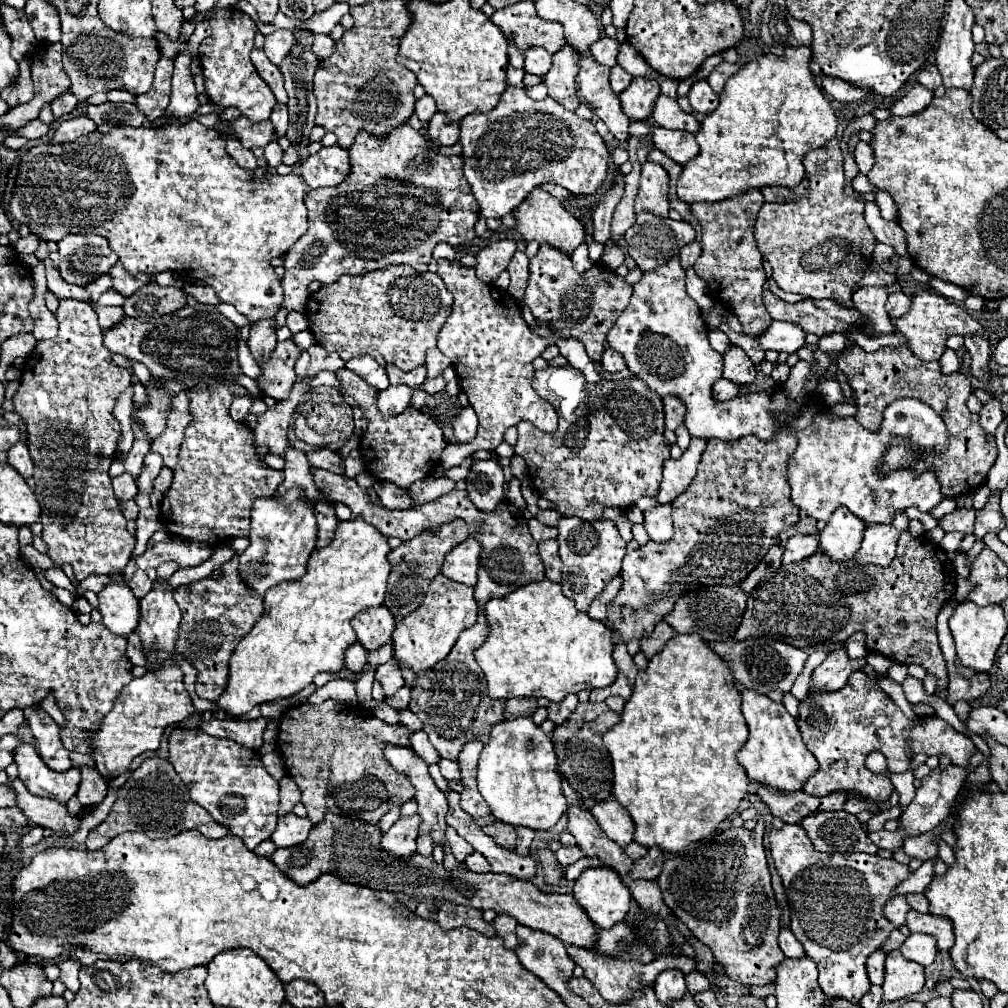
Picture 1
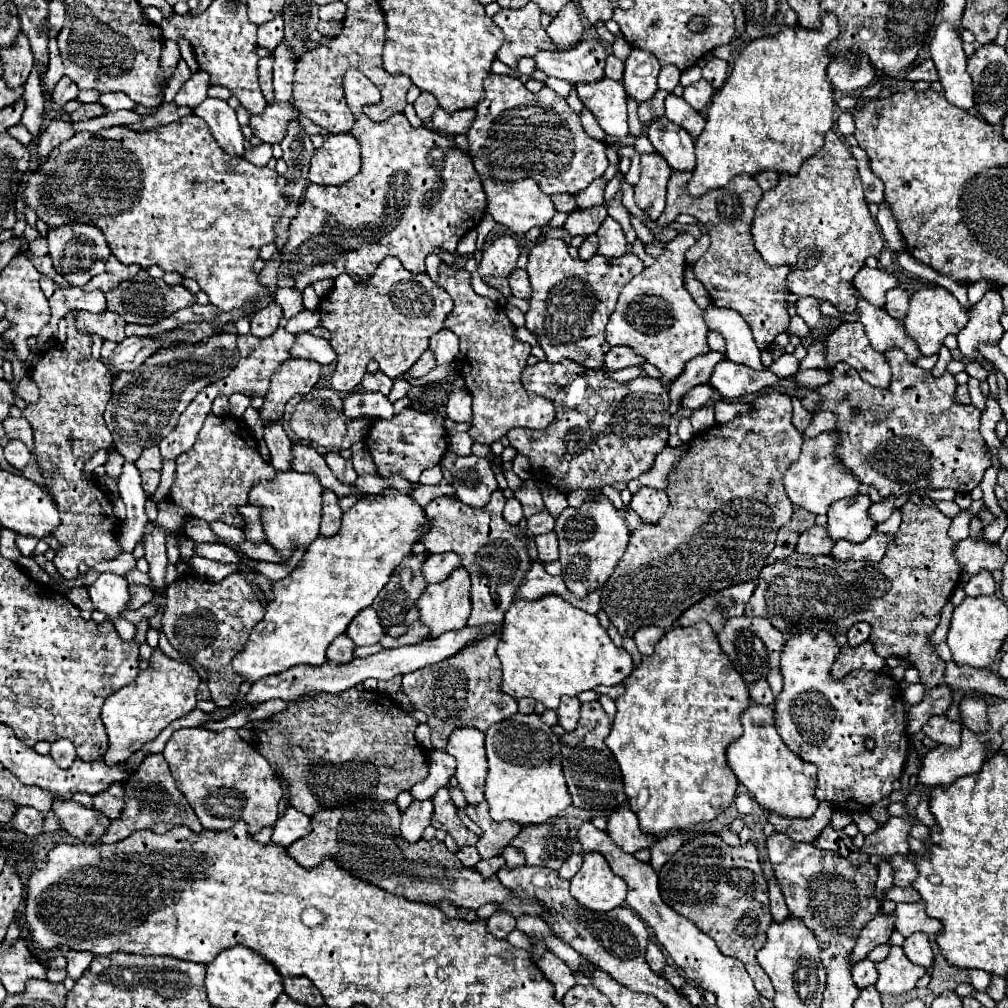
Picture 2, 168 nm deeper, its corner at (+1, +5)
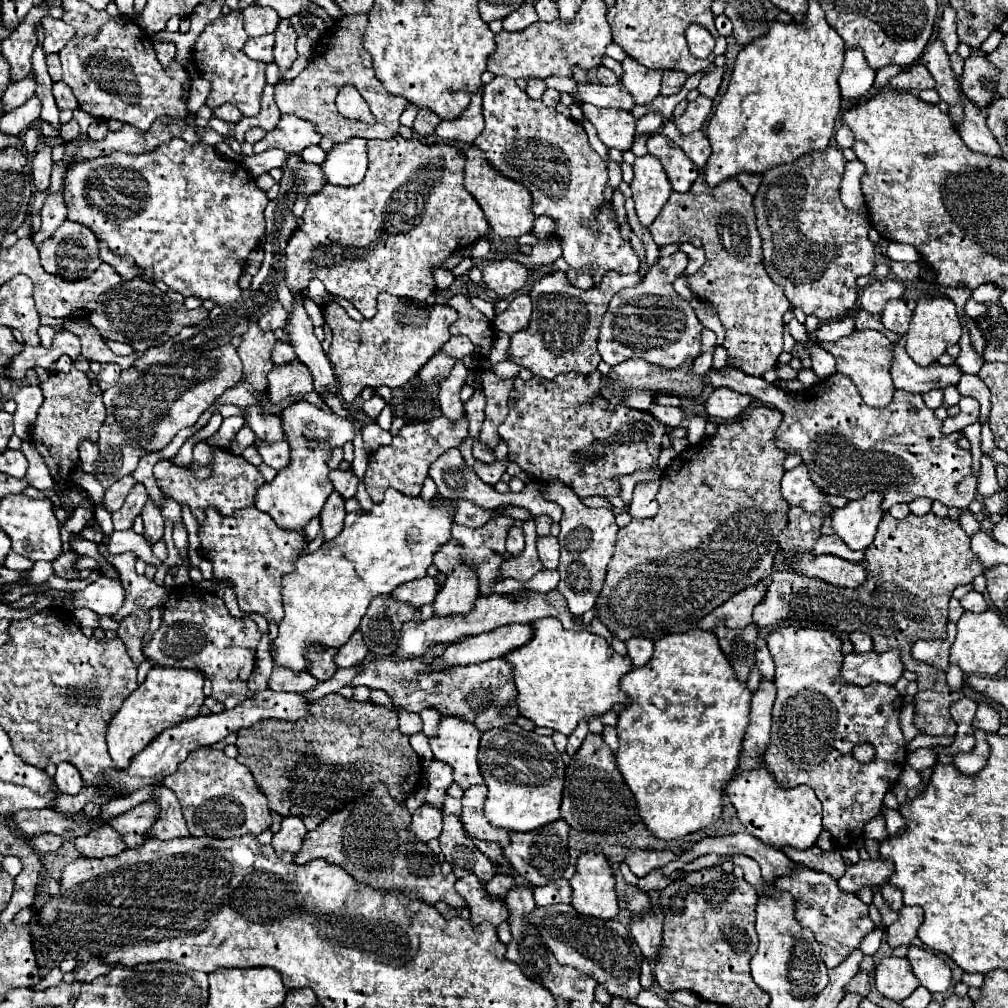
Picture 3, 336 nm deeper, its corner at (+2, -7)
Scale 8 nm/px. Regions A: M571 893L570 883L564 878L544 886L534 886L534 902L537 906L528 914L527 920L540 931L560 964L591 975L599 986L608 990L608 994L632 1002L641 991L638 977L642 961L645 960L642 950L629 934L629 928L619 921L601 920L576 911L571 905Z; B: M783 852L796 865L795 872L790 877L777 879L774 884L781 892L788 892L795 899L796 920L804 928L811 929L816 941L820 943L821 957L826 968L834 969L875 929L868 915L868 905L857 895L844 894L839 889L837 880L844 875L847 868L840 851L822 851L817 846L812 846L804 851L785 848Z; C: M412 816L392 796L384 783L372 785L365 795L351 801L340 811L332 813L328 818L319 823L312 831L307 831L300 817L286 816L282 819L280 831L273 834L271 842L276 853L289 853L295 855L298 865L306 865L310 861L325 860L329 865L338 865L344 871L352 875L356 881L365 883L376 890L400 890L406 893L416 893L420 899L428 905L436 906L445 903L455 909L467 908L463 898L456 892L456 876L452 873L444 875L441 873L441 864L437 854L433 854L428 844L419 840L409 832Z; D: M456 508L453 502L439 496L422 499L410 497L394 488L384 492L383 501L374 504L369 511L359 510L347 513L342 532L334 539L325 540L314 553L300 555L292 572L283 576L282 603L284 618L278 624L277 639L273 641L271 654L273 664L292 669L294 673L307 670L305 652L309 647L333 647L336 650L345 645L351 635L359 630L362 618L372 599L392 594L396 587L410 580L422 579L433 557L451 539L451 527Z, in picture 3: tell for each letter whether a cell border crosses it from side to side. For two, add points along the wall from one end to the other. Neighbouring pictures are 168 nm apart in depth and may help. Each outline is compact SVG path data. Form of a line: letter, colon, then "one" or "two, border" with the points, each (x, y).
A: two, border (570, 904), (559, 902), (552, 905), (537, 906)
B: two, border (796, 865), (819, 870), (837, 879)
C: two, border (307, 831), (301, 848), (295, 856)
D: one

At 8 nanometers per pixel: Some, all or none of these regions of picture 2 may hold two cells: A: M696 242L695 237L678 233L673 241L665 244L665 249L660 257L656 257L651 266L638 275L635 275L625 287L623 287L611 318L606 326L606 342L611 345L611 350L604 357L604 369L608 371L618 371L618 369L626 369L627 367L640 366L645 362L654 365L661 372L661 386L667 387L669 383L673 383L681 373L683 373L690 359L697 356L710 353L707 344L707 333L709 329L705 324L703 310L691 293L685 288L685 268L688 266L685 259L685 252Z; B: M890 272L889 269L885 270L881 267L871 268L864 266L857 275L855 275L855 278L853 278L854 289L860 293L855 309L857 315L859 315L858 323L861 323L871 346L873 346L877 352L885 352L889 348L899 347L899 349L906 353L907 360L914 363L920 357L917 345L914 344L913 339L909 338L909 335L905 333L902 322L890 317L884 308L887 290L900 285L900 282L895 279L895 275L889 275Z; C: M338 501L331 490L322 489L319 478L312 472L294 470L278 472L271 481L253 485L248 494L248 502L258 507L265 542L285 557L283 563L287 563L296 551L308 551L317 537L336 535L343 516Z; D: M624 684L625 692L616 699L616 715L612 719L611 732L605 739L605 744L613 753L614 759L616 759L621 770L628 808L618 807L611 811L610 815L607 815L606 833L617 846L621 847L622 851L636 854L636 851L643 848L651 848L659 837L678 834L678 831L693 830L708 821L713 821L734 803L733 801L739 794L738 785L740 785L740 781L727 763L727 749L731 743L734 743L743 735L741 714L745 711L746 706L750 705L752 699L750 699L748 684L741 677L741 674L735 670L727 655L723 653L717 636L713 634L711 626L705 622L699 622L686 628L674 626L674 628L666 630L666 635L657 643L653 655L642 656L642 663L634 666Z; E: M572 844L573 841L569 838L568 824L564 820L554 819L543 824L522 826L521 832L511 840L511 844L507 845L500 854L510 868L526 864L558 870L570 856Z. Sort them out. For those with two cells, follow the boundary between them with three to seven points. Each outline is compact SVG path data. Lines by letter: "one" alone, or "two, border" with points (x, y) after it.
A: two, border (611, 346), (628, 346), (645, 361)
B: two, border (860, 296), (862, 295), (870, 302), (883, 308)
C: two, border (324, 490), (321, 493), (320, 535)
D: two, border (628, 808), (636, 815), (638, 825), (643, 831), (658, 837)
E: two, border (511, 844), (516, 845), (520, 849), (524, 855), (525, 863)

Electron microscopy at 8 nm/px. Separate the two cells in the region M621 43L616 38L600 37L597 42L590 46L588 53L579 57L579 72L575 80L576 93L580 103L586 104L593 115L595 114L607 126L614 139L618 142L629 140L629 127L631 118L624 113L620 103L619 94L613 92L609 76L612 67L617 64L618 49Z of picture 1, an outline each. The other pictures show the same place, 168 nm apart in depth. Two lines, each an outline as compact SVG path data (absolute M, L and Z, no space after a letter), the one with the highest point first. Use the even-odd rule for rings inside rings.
M600 37L590 46L587 55L590 55L597 64L608 66L610 69L617 64L618 49L621 43L616 38Z
M590 55L579 57L579 72L575 80L580 103L586 104L607 126L618 142L629 140L631 118L624 113L619 94L613 92L608 66L597 64Z

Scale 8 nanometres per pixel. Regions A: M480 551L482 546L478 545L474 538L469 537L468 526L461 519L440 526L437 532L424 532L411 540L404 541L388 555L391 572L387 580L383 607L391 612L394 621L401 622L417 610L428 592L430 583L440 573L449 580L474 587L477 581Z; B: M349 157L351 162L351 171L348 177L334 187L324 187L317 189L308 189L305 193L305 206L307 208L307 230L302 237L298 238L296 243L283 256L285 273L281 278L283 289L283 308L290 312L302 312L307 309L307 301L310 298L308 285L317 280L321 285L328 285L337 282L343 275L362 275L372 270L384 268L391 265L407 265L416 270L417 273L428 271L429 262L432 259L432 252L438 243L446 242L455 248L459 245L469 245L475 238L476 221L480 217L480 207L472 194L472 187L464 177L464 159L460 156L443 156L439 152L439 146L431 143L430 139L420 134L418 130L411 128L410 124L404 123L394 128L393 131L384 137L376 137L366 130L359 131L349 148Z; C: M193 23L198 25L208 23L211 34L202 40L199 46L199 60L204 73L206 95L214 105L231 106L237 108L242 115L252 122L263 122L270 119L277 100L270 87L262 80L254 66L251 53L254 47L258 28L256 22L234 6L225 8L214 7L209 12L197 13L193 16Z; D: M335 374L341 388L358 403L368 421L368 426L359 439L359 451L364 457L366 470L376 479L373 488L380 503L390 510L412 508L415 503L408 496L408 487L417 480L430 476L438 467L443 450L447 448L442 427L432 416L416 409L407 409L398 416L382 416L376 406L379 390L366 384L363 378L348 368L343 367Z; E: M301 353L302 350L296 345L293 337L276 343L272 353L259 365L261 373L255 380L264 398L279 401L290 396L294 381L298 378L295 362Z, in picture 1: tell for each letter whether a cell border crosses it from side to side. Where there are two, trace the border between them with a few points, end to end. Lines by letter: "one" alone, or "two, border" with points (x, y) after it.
A: two, border (468, 537), (458, 543), (444, 557), (439, 570), (441, 572)
B: one
C: one
D: two, border (376, 480), (392, 481), (406, 489)
E: one

